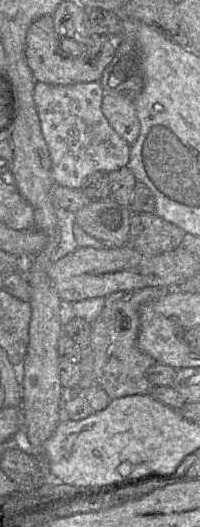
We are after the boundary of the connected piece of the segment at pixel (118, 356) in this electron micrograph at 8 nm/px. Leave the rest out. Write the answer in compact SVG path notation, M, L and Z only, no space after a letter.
M145 287L131 291L118 291L105 297L102 313L92 322L90 346L94 353L95 383L98 384L113 399L136 394L150 394L153 386L148 381L147 371L155 364L155 359L142 352L137 346L140 327L140 308L145 303L159 299L169 288Z

